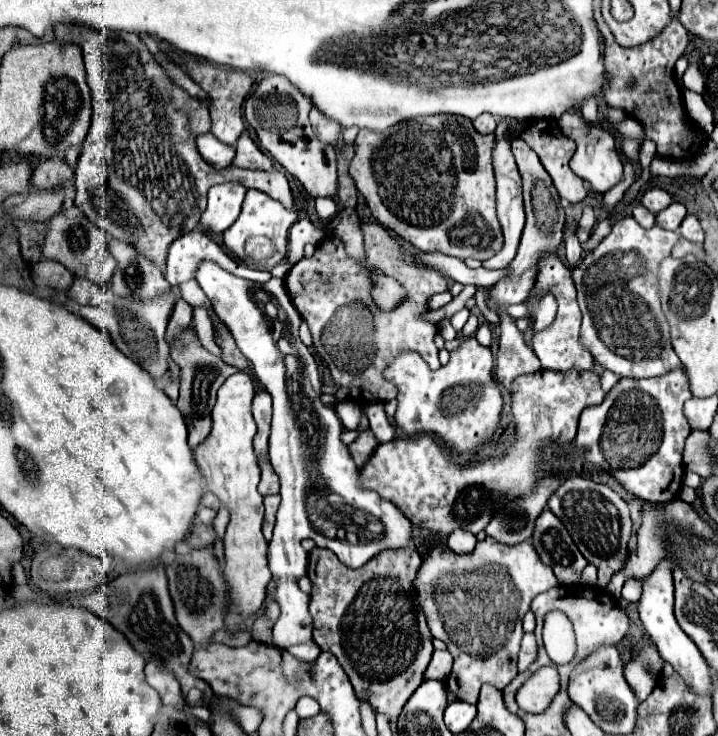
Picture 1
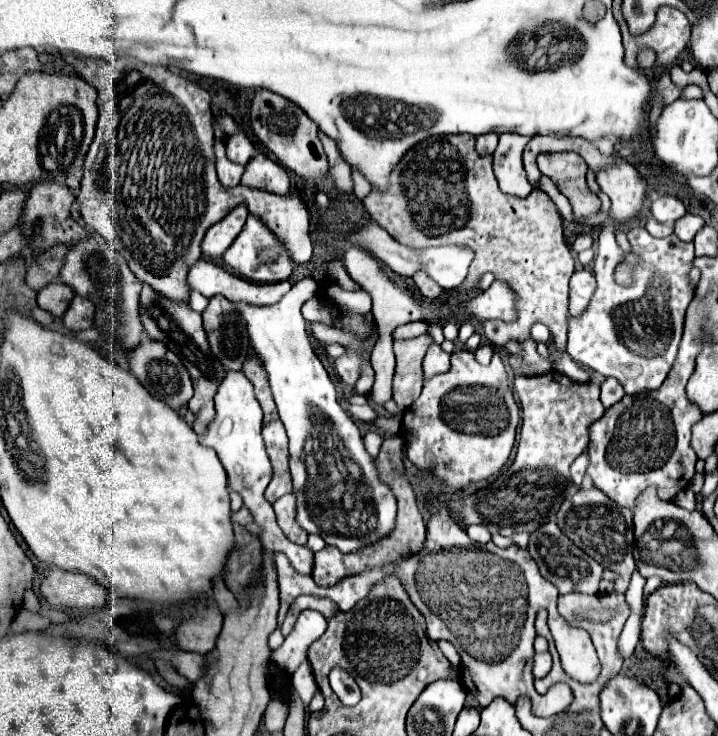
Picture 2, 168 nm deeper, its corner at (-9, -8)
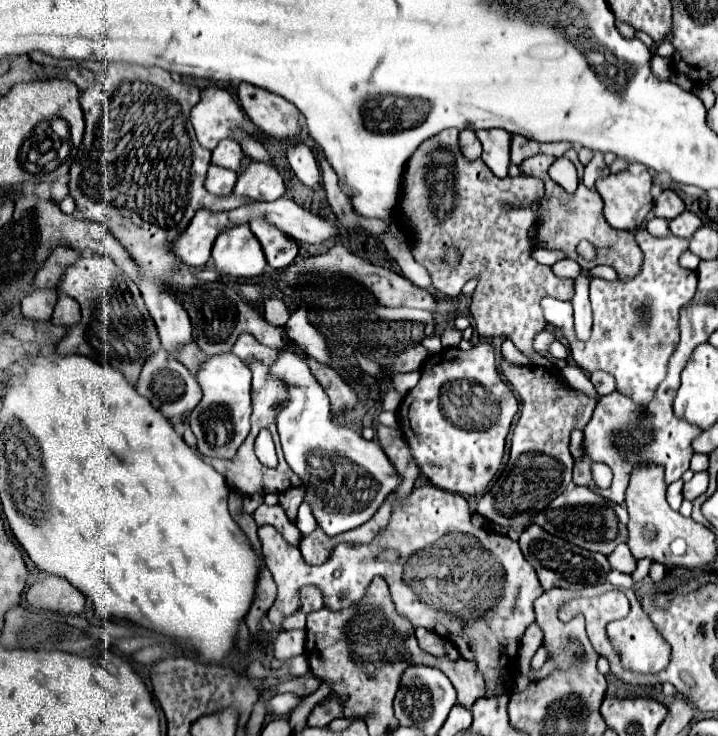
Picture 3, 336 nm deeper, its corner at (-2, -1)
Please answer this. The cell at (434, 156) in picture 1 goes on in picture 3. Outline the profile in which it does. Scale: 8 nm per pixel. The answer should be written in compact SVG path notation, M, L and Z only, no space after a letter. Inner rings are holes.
M455 128L433 136L429 142L423 142L407 162L399 220L417 240L413 258L427 268L435 290L449 298L457 298L463 284L477 278L471 308L477 332L481 336L511 338L532 364L546 368L546 357L532 347L535 335L547 324L539 302L543 296L571 300L573 280L557 278L549 266L531 258L533 224L537 218L531 204L543 196L543 182L531 176L497 178L481 158L469 162L461 156L457 136L459 130ZM503 202L511 202L513 208L505 212ZM451 246L461 254L455 268L443 258Z

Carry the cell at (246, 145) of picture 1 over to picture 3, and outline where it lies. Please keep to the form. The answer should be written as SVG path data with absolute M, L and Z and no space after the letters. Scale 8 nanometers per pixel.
M251 160L249 166L239 174L233 194L247 196L249 200L271 202L285 194L285 184L273 166Z

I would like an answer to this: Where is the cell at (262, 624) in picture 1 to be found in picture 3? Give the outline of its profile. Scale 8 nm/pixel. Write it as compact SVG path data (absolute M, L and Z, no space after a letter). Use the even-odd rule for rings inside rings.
M421 486L421 488L413 488L413 492L409 496L405 496L405 500L395 500L393 504L393 514L391 520L385 528L381 528L381 532L373 538L373 542L369 544L361 544L361 546L349 546L349 544L337 544L337 548L333 550L333 554L329 554L329 560L321 566L309 566L299 548L287 544L287 540L281 536L281 532L273 526L261 526L259 528L259 540L261 540L261 550L265 546L265 564L269 568L269 572L273 574L273 580L277 584L277 600L271 606L267 618L275 624L275 628L281 628L281 622L285 616L295 614L301 608L301 598L299 598L299 590L305 584L313 584L315 588L321 590L323 600L325 600L325 608L329 610L341 610L347 608L349 604L361 600L367 592L369 586L369 574L381 574L389 586L389 594L391 600L397 608L397 614L405 616L413 626L423 626L439 636L447 636L461 652L461 656L465 660L473 660L477 664L477 668L481 670L481 674L485 676L487 682L487 692L489 696L497 696L497 694L507 694L507 684L497 686L497 678L501 676L509 676L511 674L511 658L517 656L517 648L521 642L523 632L527 630L527 626L531 622L535 622L535 612L533 612L533 602L543 594L541 584L537 582L537 574L533 572L533 566L523 558L519 544L509 540L507 536L497 536L499 538L499 546L495 548L495 556L491 552L485 552L481 548L481 544L475 538L475 544L449 544L453 542L461 542L463 536L471 536L471 534L463 534L463 532L455 532L449 530L443 536L433 536L433 528L439 522L439 516L447 516L447 506L449 504L465 504L467 500L461 494L453 494L447 490L441 490L437 486ZM447 536L447 542L439 542L441 538ZM419 540L427 540L427 544L423 544L423 548L419 548ZM385 548L395 548L399 552L399 562L397 564L389 564L389 562L381 562L377 556L381 550ZM335 570L341 570L341 576L333 576ZM341 592L347 592L345 598L341 598Z

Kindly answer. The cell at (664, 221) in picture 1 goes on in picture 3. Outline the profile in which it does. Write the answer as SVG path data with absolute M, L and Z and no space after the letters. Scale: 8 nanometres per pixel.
M683 212L681 216L669 222L669 230L679 238L691 238L693 232L697 232L697 228L701 228L701 220L693 212Z

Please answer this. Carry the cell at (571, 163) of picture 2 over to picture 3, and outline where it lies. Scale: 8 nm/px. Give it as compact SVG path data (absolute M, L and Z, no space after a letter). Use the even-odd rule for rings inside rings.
M571 148L563 154L565 158L569 158L575 166L577 166L577 172L579 172L579 188L575 194L567 194L557 182L553 182L547 174L547 168L553 164L555 156L545 156L545 154L537 154L537 156L531 156L529 160L525 160L523 164L519 164L521 172L523 174L529 174L529 176L535 176L539 180L543 180L545 184L545 196L543 200L537 204L537 244L541 248L547 248L547 250L561 250L565 252L565 258L571 258L575 262L581 264L583 270L591 270L593 266L597 264L607 264L607 266L613 266L619 274L621 280L629 280L633 278L639 268L641 268L641 260L643 260L643 254L641 254L641 248L637 246L635 242L635 236L633 232L623 232L623 230L615 230L607 224L605 216L603 216L603 200L599 196L597 190L589 190L585 188L583 184L583 164L579 162L577 158L577 152ZM579 240L589 240L595 244L597 248L597 258L593 262L587 262L583 260L577 252L575 252L575 246L579 244Z

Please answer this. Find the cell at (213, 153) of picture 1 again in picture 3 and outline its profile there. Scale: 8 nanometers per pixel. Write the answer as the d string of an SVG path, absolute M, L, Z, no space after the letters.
M209 166L207 172L207 180L205 180L205 188L215 194L215 196L227 196L233 192L237 180L237 172L229 170L229 168L221 168L221 166Z

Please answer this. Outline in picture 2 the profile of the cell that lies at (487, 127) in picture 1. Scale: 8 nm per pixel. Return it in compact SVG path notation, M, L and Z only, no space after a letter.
M480 135L476 139L476 151L480 155L484 153L492 153L496 149L496 143L498 143L498 135Z

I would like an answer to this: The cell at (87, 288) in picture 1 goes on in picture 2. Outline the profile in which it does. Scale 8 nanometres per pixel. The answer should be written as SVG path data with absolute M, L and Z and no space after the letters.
M74 295L68 311L66 311L66 319L62 317L66 329L70 329L72 333L78 331L86 331L88 327L94 325L94 315L96 315L96 305L88 299L88 297L80 297Z

